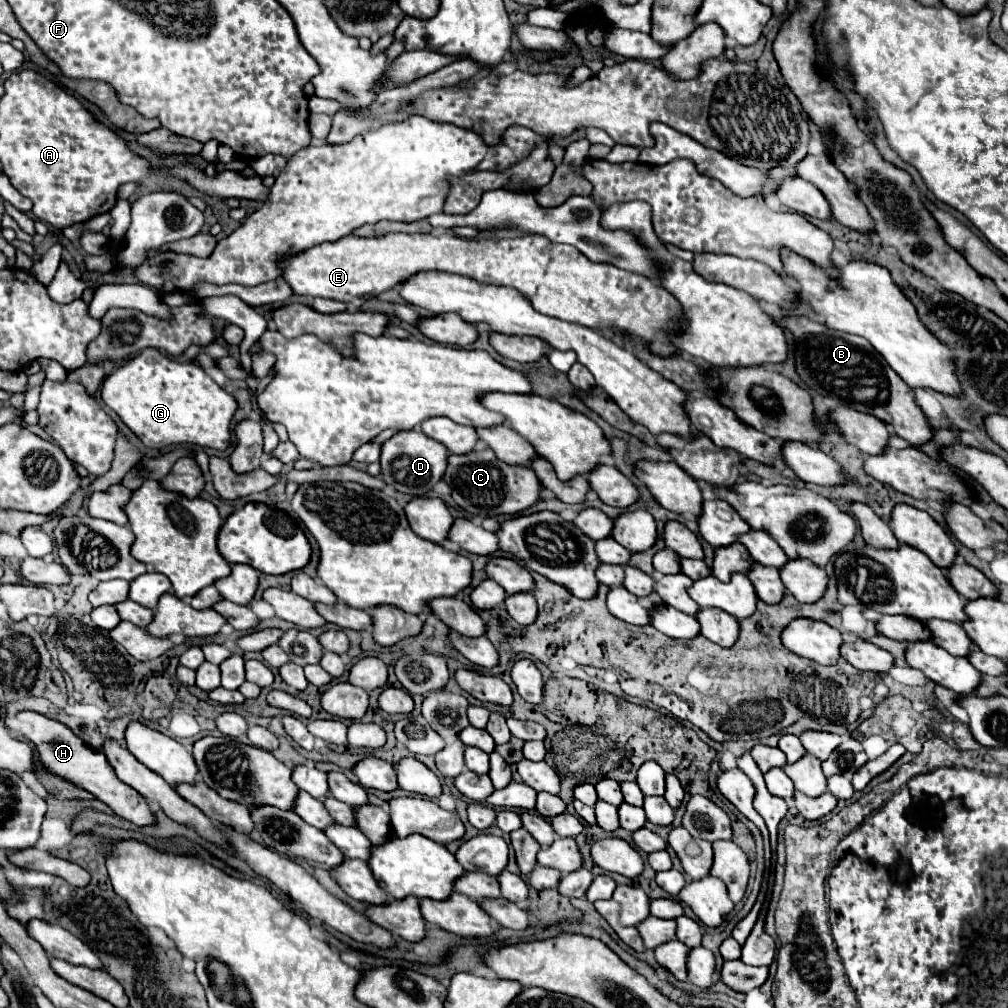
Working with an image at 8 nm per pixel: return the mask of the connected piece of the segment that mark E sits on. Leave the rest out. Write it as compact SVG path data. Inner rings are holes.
M451 232L445 234L385 234L377 238L359 238L349 234L339 242L327 242L303 250L299 254L289 254L279 260L281 278L291 286L295 294L301 296L321 296L345 302L353 308L359 308L363 300L371 296L379 296L381 292L397 286L409 276L421 270L443 270L451 274L461 274L475 278L477 282L487 282L495 286L515 286L521 294L533 304L533 308L541 314L555 316L559 320L575 322L593 330L599 330L603 336L613 338L613 328L643 338L649 342L651 350L661 356L669 356L675 352L675 346L667 338L667 330L673 330L675 320L679 318L681 306L679 302L653 280L633 274L627 270L619 270L613 264L595 264L587 260L575 246L569 244L551 244L541 236L521 236L521 238L481 238L481 240L463 240Z

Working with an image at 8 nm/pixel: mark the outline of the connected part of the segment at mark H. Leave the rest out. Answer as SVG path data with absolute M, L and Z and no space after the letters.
M23 710L13 718L13 728L9 728L9 730L23 736L27 742L31 742L35 746L35 750L39 754L39 762L47 772L51 772L63 780L69 780L75 786L91 792L97 800L105 802L115 814L119 814L121 818L137 824L137 826L147 826L153 822L153 814L151 814L145 798L139 792L135 792L135 788L121 782L117 778L115 770L111 768L111 764L107 762L105 754L87 746L69 726L65 726L57 720L51 720L39 712Z

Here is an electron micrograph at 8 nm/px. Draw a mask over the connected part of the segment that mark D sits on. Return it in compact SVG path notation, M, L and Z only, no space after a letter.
M399 430L381 444L381 478L403 494L425 496L441 480L447 466L447 448L437 440L427 438L421 430Z

